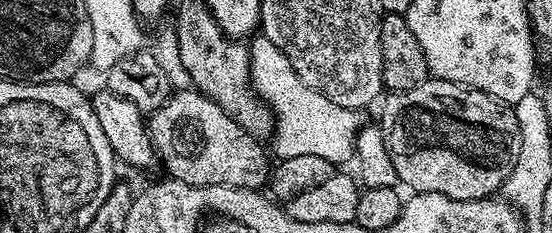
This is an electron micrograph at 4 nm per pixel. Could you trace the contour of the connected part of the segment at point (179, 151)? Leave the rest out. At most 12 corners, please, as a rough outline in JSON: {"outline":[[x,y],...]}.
{"outline":[[178,88],[149,115],[165,173],[262,190],[271,155],[220,104]]}

